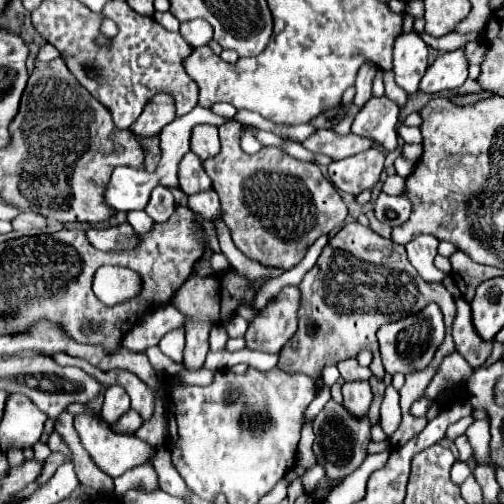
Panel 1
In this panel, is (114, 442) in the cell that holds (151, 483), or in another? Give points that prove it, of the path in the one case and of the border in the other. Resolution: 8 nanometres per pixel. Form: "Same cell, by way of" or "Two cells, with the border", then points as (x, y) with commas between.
Two cells, with the border (114, 478), (123, 476), (123, 473), (126, 473), (129, 469), (135, 468), (137, 465), (140, 465), (145, 461), (151, 461)

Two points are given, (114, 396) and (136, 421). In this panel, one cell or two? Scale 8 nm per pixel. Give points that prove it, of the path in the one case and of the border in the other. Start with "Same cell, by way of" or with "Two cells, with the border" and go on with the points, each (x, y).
Two cells, with the border (111, 426), (114, 425), (116, 422), (119, 422), (119, 419), (122, 419), (123, 415), (125, 415), (125, 413), (127, 413), (127, 411), (130, 408)

